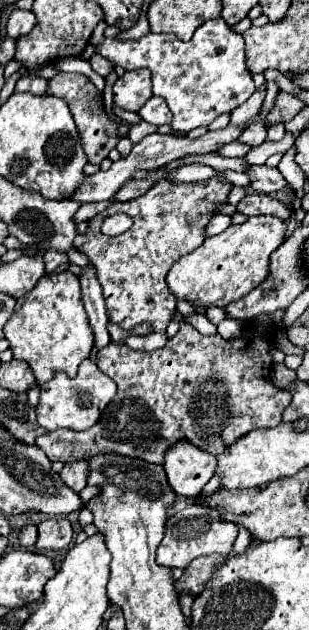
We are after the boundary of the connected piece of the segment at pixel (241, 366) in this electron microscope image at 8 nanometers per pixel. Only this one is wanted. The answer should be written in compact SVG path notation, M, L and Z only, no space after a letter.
M176 311L173 320L180 326L175 337L171 337L165 347L157 351L133 351L127 345L109 343L107 347L101 347L97 353L97 365L103 373L107 373L115 385L117 385L117 397L109 403L109 409L105 409L101 421L93 425L87 431L71 431L71 429L59 429L53 433L45 433L37 437L35 445L41 447L51 461L71 463L81 459L91 459L99 453L119 453L127 457L139 457L147 463L161 463L167 453L167 445L177 443L181 439L189 439L189 443L201 447L203 451L217 455L225 453L237 437L243 437L245 433L251 433L253 429L269 429L273 425L281 423L283 409L291 403L291 393L275 389L271 381L271 345L259 345L259 333L267 335L271 339L271 331L281 331L285 311L277 311L271 315L261 315L257 319L251 319L245 323L243 331L235 339L223 339L215 335L201 335L197 329L193 329L189 323L183 323L183 316Z

